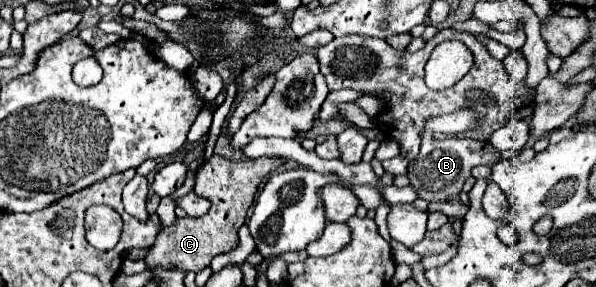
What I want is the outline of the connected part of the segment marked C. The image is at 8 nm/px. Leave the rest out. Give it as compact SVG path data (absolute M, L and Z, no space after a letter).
M213 155L207 159L197 171L195 193L199 197L207 197L211 201L211 209L203 217L185 217L175 219L173 225L165 227L155 245L149 249L145 263L147 267L177 267L183 271L201 271L211 263L211 259L219 253L227 253L237 247L237 229L245 223L247 211L253 205L259 183L265 175L273 173L283 159L245 159L245 161L229 161L221 155Z

